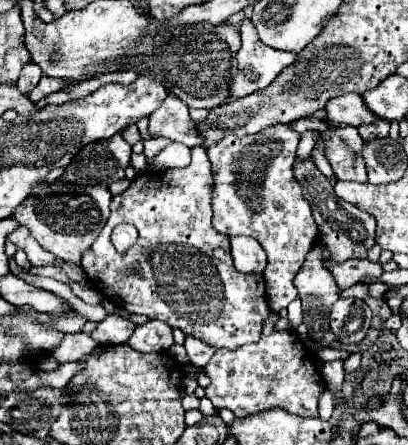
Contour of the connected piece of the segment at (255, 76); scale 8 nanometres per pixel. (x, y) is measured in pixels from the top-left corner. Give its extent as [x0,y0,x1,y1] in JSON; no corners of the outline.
[232,19,296,99]

